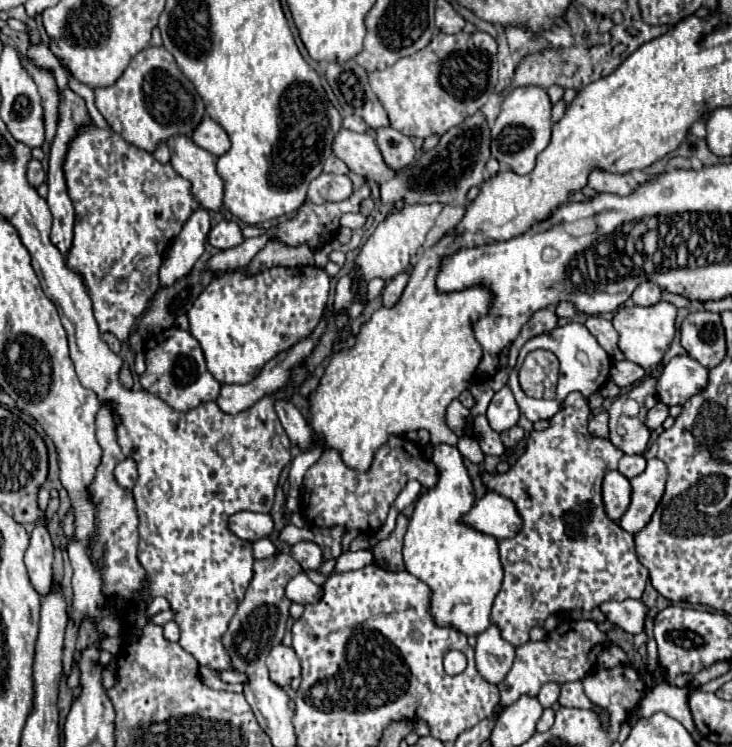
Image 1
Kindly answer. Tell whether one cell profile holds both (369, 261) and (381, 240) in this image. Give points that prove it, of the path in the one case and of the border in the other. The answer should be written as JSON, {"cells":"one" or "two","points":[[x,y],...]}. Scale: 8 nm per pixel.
{"cells":"one","points":[[377,251]]}

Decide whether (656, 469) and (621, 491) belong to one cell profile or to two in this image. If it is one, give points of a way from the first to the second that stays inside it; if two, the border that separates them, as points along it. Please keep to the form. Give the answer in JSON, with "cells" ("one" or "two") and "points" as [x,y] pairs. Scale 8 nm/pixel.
{"cells":"two","points":[[618,522],[621,520],[621,517],[625,514],[625,511],[627,511],[627,509],[629,508],[629,503],[631,502],[632,489],[630,480]]}

